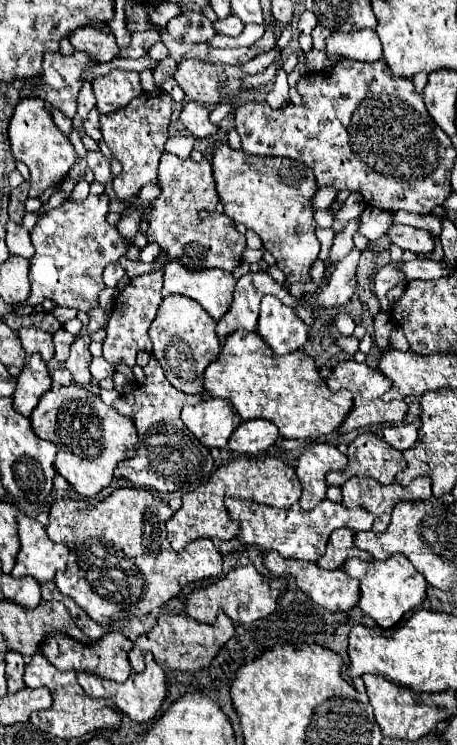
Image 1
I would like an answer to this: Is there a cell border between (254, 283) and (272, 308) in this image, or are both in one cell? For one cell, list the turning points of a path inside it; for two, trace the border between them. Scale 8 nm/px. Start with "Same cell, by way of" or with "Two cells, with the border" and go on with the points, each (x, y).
Two cells, with the border (256, 331), (259, 319), (259, 308), (261, 305), (262, 297), (264, 297), (264, 295), (275, 295), (278, 299), (281, 299), (288, 307), (293, 308)

